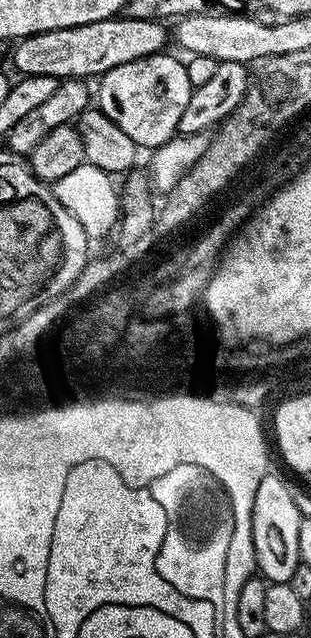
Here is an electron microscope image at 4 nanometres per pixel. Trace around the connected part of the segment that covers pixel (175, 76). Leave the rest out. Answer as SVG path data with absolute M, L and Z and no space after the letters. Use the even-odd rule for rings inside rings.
M161 51L134 59L134 63L122 63L122 67L114 67L106 71L99 78L100 90L95 90L94 97L98 102L98 108L106 114L122 131L130 135L134 143L145 150L151 151L158 148L162 143L166 143L171 137L177 136L180 120L186 111L186 103L190 103L190 95L193 88L190 83L188 66L183 60L179 61L176 57L171 57L168 51Z

